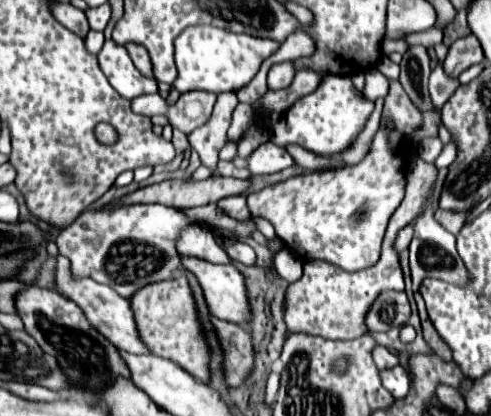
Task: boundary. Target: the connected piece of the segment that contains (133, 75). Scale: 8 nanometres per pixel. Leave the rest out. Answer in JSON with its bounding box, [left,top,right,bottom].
[99,39,157,99]

